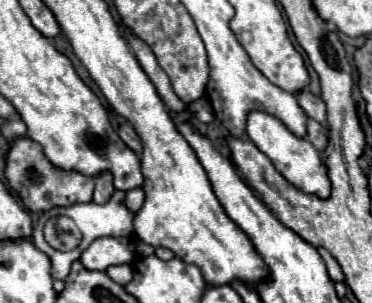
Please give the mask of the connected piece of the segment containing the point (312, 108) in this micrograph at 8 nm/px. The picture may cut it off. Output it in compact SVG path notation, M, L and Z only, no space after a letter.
M304 89L302 93L298 93L298 103L300 107L306 111L306 115L314 121L318 121L320 125L324 125L328 129L328 121L326 121L326 105L320 97L312 95L308 89Z

